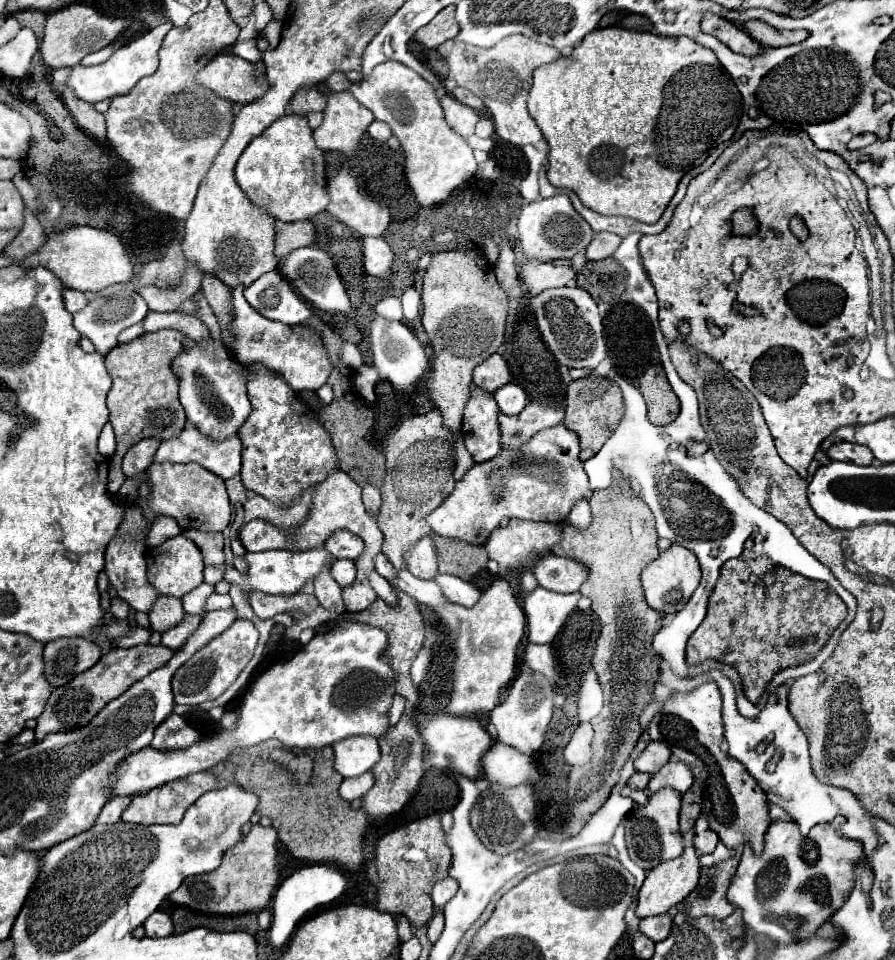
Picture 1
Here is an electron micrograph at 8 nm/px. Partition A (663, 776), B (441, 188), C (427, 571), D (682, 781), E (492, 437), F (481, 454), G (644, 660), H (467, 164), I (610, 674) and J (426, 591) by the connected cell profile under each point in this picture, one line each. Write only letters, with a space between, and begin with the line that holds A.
A D
B H
C
E F
G I
J

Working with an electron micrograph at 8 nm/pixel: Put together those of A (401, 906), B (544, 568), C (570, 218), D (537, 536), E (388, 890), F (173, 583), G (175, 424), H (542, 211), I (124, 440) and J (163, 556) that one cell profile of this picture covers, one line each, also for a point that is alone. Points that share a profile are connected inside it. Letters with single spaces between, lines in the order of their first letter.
A E
B
C H
D
F J
G I

